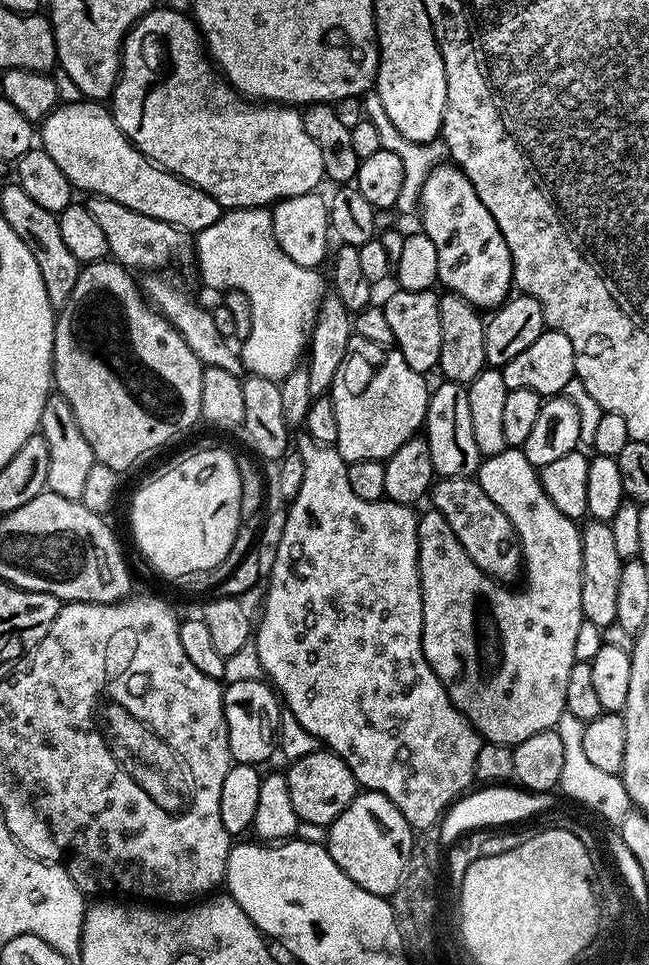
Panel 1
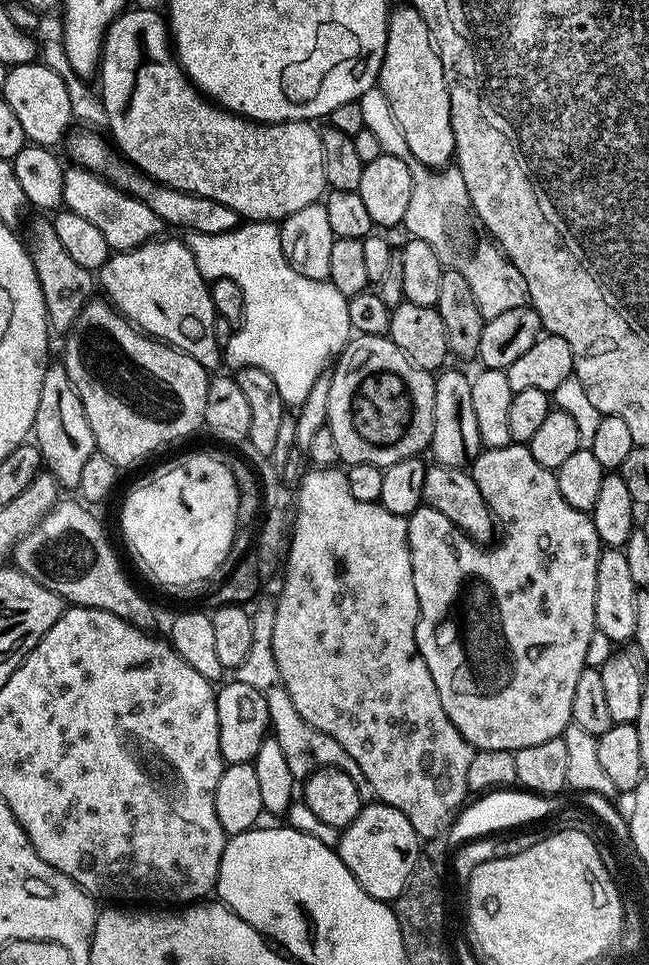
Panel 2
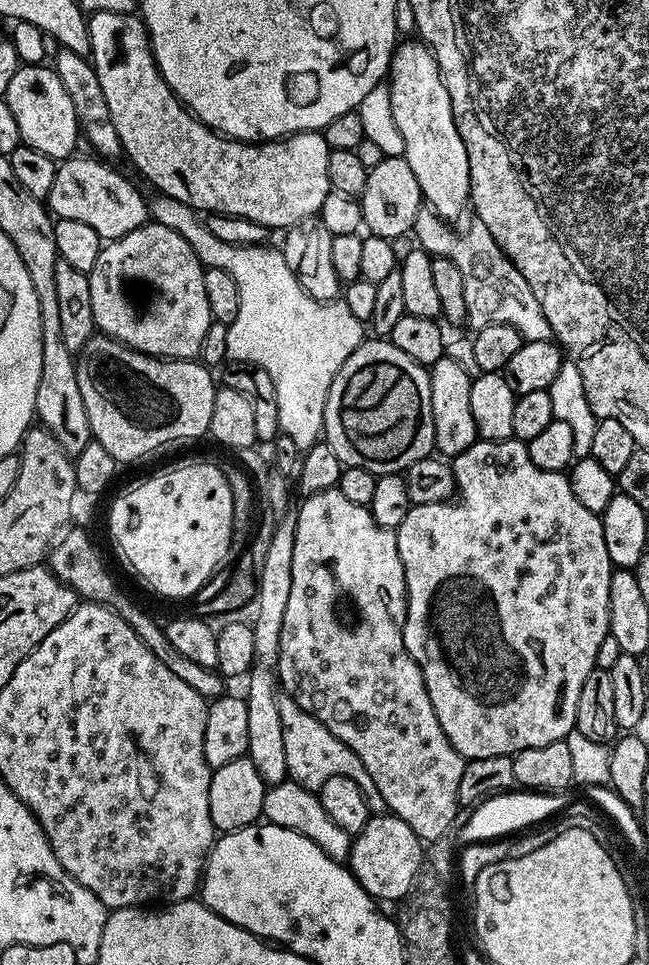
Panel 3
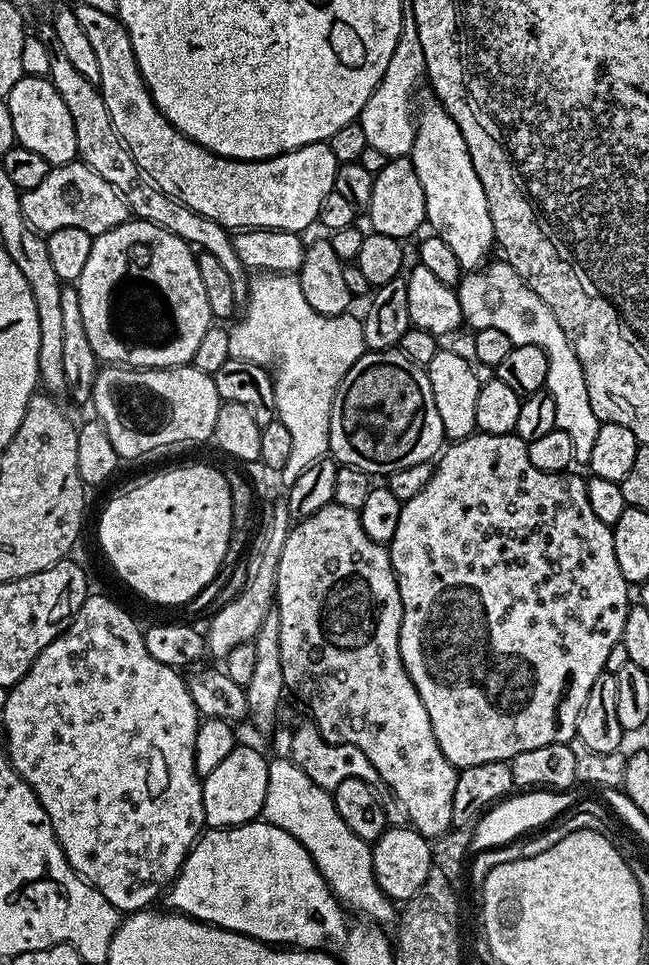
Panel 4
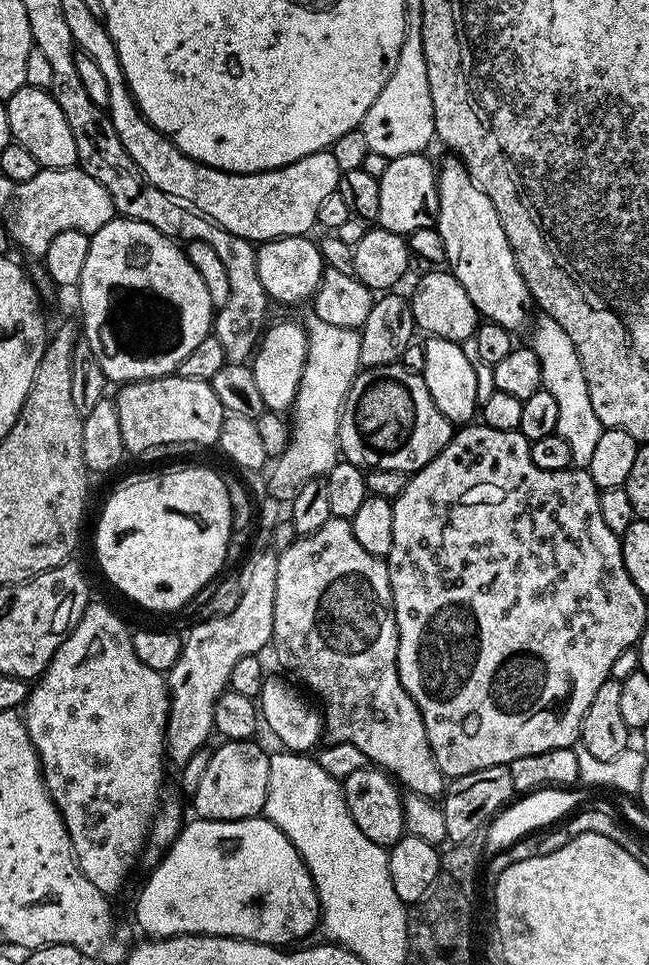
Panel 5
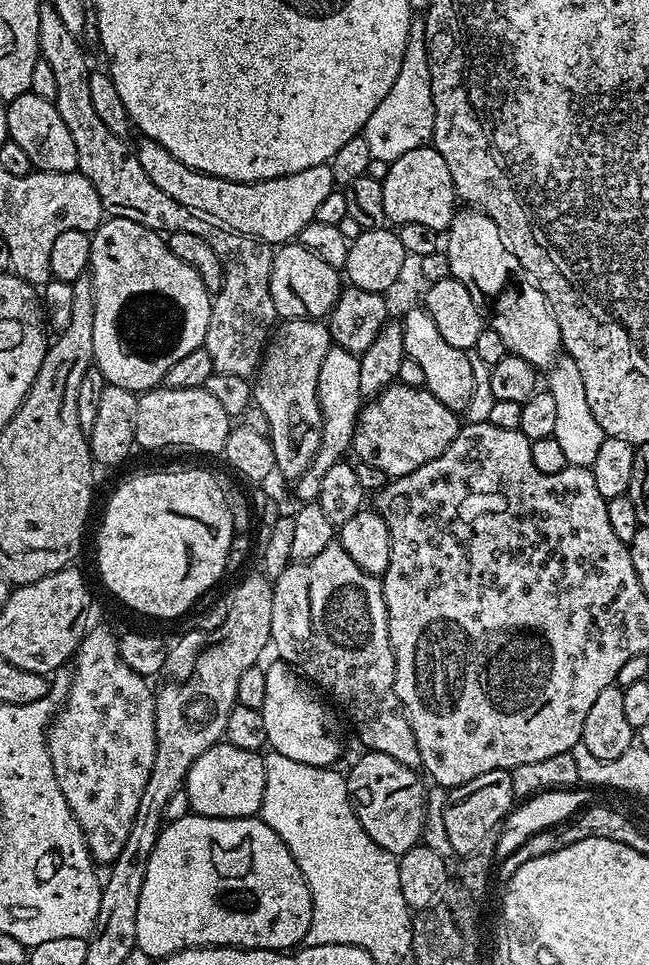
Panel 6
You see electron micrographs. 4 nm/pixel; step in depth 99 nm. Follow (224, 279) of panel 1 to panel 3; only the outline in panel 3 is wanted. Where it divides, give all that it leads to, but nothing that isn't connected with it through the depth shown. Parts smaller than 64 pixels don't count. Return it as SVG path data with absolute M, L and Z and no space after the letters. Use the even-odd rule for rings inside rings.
M152 194L152 196L149 195L147 197L147 201L149 217L151 217L155 223L166 226L178 234L182 234L182 238L186 238L186 242L190 242L194 254L200 259L201 264L203 264L205 268L226 270L226 274L230 274L230 278L234 278L234 282L238 282L238 318L234 318L234 322L228 325L228 337L226 338L228 360L254 362L258 366L262 366L262 370L266 370L266 374L270 374L270 378L274 378L274 390L276 391L276 401L278 402L278 422L280 423L280 432L291 438L294 442L294 446L298 446L302 450L307 450L315 446L315 444L321 439L324 430L324 411L326 410L326 398L328 397L330 386L334 382L338 370L342 370L342 362L346 362L346 358L350 358L350 354L354 354L354 350L358 345L364 343L366 339L366 333L364 333L365 325L358 318L354 318L354 314L350 314L350 310L344 305L343 299L337 298L329 301L316 300L310 294L306 294L306 290L302 290L302 286L298 282L294 270L290 270L290 266L286 266L286 258L279 247L268 248L269 245L267 243L231 244L230 242L222 242L222 238L214 238L214 234L210 234L207 223L197 215L193 208L186 206L182 202L178 202L178 198L170 198L163 194Z

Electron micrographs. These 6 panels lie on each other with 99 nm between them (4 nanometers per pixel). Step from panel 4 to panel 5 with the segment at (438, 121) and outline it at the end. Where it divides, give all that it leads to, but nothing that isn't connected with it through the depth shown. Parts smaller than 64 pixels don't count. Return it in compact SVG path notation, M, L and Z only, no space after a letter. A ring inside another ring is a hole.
M448 154L445 157L444 161L439 161L436 174L438 214L434 225L442 238L444 260L452 275L458 278L458 282L462 282L462 290L470 294L470 302L474 302L477 313L485 321L509 330L517 330L516 328L522 327L527 322L528 304L530 308L528 284L516 265L517 253L512 250L512 241L498 218L498 210L494 210L494 202L490 202L488 195L472 181L459 156Z

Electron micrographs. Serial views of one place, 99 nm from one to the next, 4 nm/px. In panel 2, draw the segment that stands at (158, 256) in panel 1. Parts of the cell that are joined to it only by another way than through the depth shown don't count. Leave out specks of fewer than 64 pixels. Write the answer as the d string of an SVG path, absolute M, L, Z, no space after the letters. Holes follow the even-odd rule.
M65 167L62 194L63 207L81 218L87 218L106 237L112 252L128 252L147 240L159 237L163 233L160 231L165 231L164 221L158 218L158 214L154 214L154 210L150 210L150 206L146 206L146 202L142 202L137 196L131 196L129 192L124 192L103 176L85 168Z

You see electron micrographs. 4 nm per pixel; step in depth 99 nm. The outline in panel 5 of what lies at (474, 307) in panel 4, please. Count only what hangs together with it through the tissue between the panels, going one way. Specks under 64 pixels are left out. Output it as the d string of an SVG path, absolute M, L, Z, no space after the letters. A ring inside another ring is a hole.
M541 315L536 329L532 332L530 347L538 354L542 366L542 387L548 391L558 405L558 426L555 435L566 438L566 446L570 446L570 458L577 468L587 469L590 457L598 438L604 433L604 425L598 422L598 414L594 414L594 405L590 402L590 390L586 390L586 374L582 374L582 362L578 358L578 350L574 342L570 342L570 334L554 322L554 318Z

